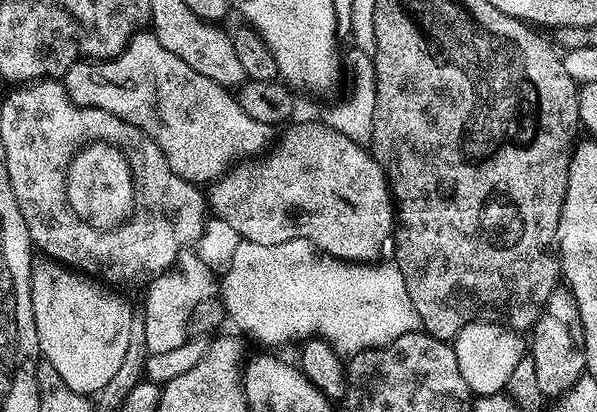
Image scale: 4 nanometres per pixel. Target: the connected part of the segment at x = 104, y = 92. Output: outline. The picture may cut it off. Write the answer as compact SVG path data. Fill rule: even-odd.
M150 29L137 31L131 37L130 44L114 59L79 61L72 65L64 76L64 82L66 92L76 101L76 105L104 109L141 129L162 150L174 172L195 185L210 185L222 179L235 165L249 160L246 159L249 155L261 156L258 154L270 143L272 128L256 121L256 117L248 117L227 88L216 85L216 81L204 77L204 73L196 73L196 69L180 61L176 53L168 53Z

